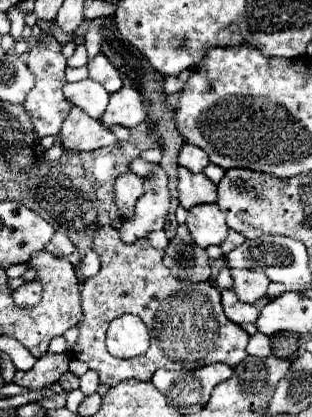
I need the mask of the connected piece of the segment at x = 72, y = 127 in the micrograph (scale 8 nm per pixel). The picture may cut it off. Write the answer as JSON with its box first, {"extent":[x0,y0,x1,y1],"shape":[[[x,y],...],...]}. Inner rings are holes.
{"extent":[62,107,116,151],"shape":[[[72,107],[70,115],[62,123],[62,145],[74,151],[94,151],[106,145],[116,145],[116,135],[102,125],[100,119],[92,119],[80,107]]]}

